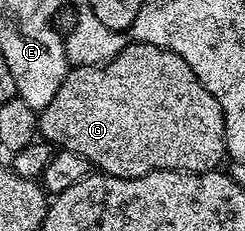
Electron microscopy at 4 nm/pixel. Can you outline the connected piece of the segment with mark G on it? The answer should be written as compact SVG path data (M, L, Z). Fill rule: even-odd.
M127 43L104 65L71 68L52 103L38 113L38 132L55 146L84 155L95 170L110 177L143 177L155 169L209 173L227 156L226 124L217 97L211 95L205 81L192 75L192 67L180 55L143 43Z

